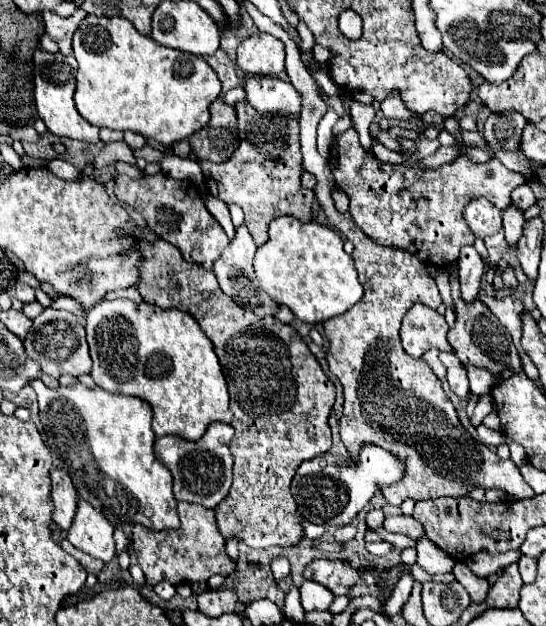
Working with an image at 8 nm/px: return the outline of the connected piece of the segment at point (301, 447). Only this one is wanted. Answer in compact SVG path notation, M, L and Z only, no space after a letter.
M159 239L155 243L139 241L139 251L145 257L141 265L141 285L139 293L147 303L155 303L159 307L175 307L187 311L197 319L203 333L213 341L215 353L223 367L223 375L227 379L231 411L235 427L235 437L229 443L231 455L235 459L233 467L233 489L229 497L215 509L217 525L225 539L237 537L253 549L267 549L275 545L293 545L299 543L303 533L299 525L297 505L291 497L289 485L297 465L305 459L313 459L331 449L331 429L327 425L331 407L335 403L335 385L323 373L321 365L301 339L301 335L277 321L275 317L257 317L255 313L245 313L235 301L231 301L219 287L213 271L203 269L197 263L189 263L181 257L179 249L171 243Z

